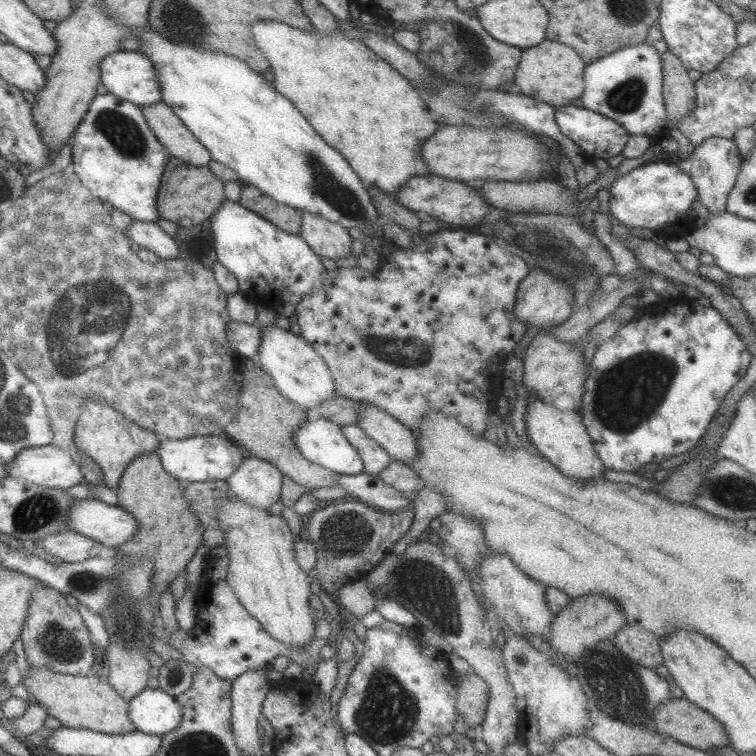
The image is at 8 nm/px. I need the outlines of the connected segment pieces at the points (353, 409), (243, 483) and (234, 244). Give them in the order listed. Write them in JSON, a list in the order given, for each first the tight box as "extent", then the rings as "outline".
[{"extent":[306,396,358,426],"outline":[[[335,396],[325,402],[321,402],[318,407],[310,408],[306,411],[307,420],[325,419],[339,426],[355,423],[358,404],[353,399]]]},{"extent":[225,455,282,509],"outline":[[[245,455],[241,466],[225,481],[228,492],[239,500],[267,509],[280,498],[282,475],[273,464]]]},{"extent":[208,198,327,310],"outline":[[[225,198],[208,219],[211,236],[213,236],[215,260],[230,273],[233,273],[238,282],[238,290],[253,304],[260,304],[273,310],[281,306],[283,302],[295,304],[304,296],[310,295],[312,290],[315,290],[324,279],[327,270],[321,265],[318,254],[313,252],[299,235],[289,234],[277,228],[262,216],[241,206],[239,203]]]}]

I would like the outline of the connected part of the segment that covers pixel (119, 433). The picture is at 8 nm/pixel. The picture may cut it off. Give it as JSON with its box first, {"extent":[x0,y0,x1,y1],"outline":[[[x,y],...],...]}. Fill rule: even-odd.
{"extent":[74,399,160,491],"outline":[[[95,399],[83,400],[81,414],[77,417],[74,428],[74,443],[78,450],[93,460],[101,469],[104,486],[115,491],[127,465],[140,455],[151,455],[157,451],[160,437],[127,420],[120,412],[107,403]]]}

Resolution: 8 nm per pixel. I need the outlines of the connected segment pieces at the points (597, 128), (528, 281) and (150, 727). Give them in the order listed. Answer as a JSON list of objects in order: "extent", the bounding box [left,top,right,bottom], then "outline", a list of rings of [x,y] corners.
[{"extent":[554,106,629,160],"outline":[[[575,106],[554,107],[555,123],[561,134],[575,143],[582,154],[603,160],[620,154],[629,134],[609,118]]]},{"extent":[513,270,572,330],"outline":[[[530,270],[525,278],[520,280],[515,304],[513,307],[513,317],[523,325],[536,327],[540,330],[550,330],[571,315],[572,288],[558,278],[552,276],[544,270]]]},{"extent":[126,686,182,735],"outline":[[[146,686],[128,700],[126,715],[135,731],[164,735],[180,723],[182,710],[175,697]]]}]

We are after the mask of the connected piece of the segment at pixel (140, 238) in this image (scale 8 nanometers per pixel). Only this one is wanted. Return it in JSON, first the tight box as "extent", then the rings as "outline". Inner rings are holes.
{"extent":[124,219,177,259],"outline":[[[132,219],[124,235],[134,246],[146,248],[160,259],[177,258],[177,245],[156,222],[143,222]]]}

